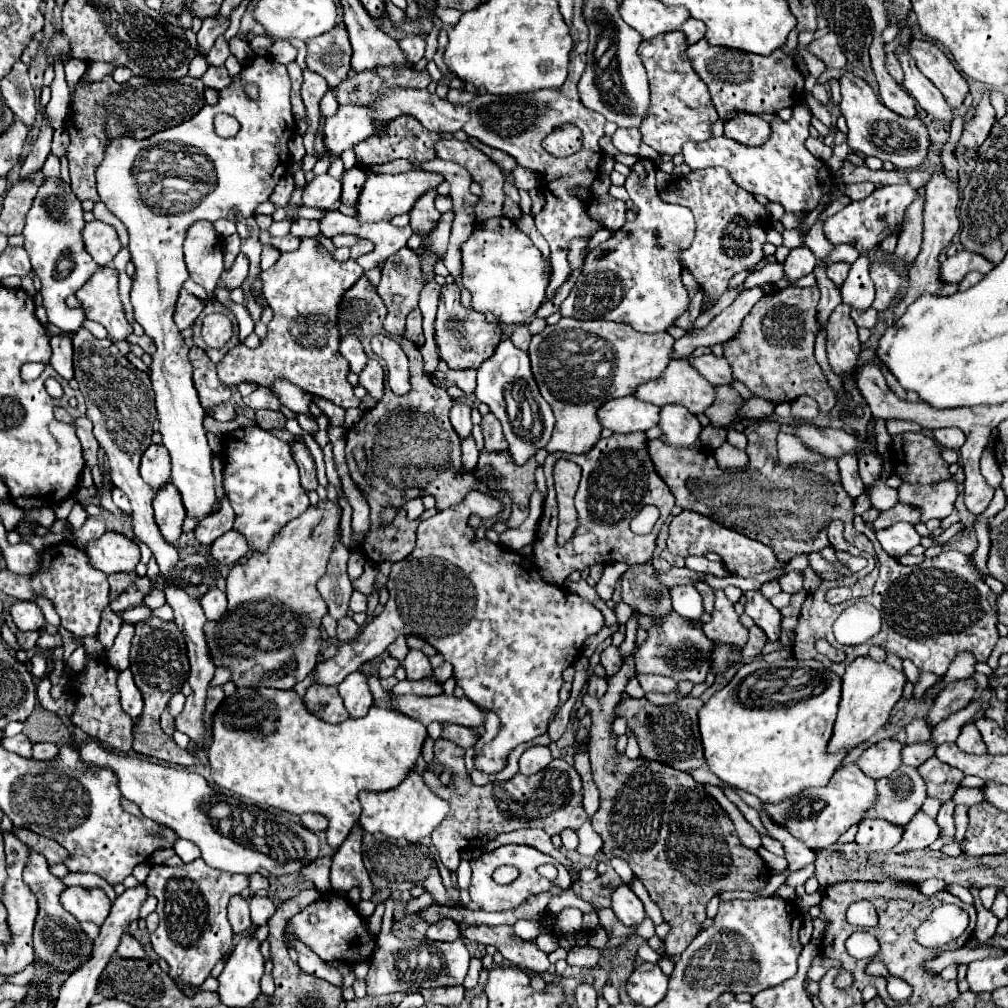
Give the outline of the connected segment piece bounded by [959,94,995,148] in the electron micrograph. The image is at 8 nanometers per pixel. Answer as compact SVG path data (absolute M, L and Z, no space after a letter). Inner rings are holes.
M985 94L985 96L981 98L981 102L977 104L973 118L967 120L965 130L963 130L963 136L961 136L959 142L961 142L965 148L981 146L981 144L987 140L993 122L995 122L995 110L993 110L993 106L991 106L991 102L989 102L989 94Z

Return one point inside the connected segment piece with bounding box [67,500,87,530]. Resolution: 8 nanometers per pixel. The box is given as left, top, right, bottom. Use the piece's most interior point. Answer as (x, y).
(77, 517)

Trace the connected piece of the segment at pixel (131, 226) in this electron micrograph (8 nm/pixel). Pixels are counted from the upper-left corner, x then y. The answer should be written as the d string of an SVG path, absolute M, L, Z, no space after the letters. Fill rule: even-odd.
M255 56L249 66L241 70L241 82L231 84L229 88L219 92L219 102L215 106L205 104L189 122L181 126L173 126L169 130L161 130L145 140L135 140L133 136L109 138L105 148L105 158L97 166L97 192L107 210L117 216L127 232L129 232L129 252L131 262L135 264L135 276L131 286L131 306L135 312L135 320L143 326L145 334L155 342L157 350L151 362L151 384L155 390L155 406L159 416L159 432L163 436L163 446L169 452L173 464L173 484L181 494L187 516L203 520L211 514L215 504L215 478L211 472L211 448L207 444L207 434L203 428L205 410L199 402L197 390L191 380L191 362L187 358L189 348L181 338L179 328L173 322L173 310L177 302L177 294L183 282L189 278L185 260L183 260L183 240L189 226L197 220L215 222L219 218L227 218L239 222L255 214L255 208L265 202L277 182L287 174L291 164L287 142L295 134L295 120L291 114L289 102L289 74L287 68L275 62L271 56ZM255 84L259 88L259 100L253 100L245 94L245 86ZM219 112L229 112L241 124L241 130L235 138L221 138L213 130L213 118Z

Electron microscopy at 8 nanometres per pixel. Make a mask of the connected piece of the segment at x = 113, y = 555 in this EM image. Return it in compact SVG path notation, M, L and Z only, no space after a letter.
M107 530L101 538L91 540L87 544L87 554L91 564L105 574L135 570L141 558L139 546L131 538L111 530Z

